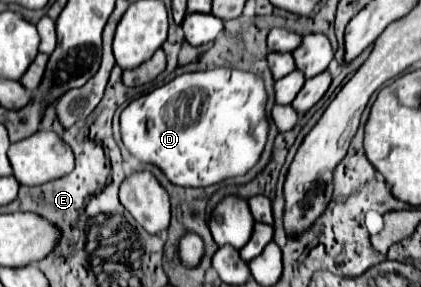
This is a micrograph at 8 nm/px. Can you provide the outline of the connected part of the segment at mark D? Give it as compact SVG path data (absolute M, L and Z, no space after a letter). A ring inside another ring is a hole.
M219 66L181 74L121 112L121 138L135 160L157 166L171 184L207 188L243 176L259 162L269 136L265 106L263 78L251 72Z

